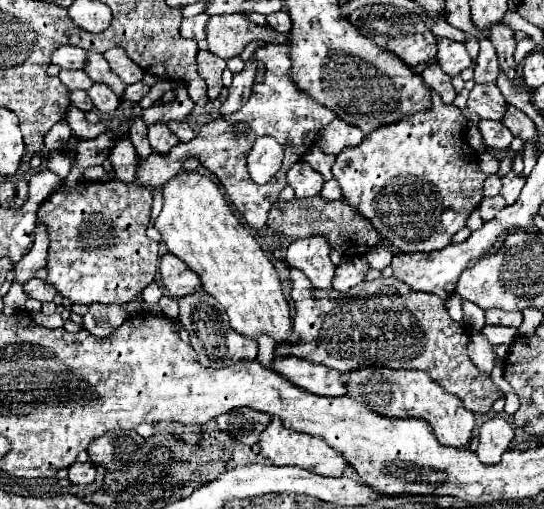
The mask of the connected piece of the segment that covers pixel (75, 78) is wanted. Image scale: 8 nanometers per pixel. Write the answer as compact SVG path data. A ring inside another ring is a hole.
M61 69L59 79L61 79L71 91L75 91L75 89L83 89L83 91L87 91L89 87L93 87L93 81L91 81L91 79L87 77L87 73L83 73L83 71Z

